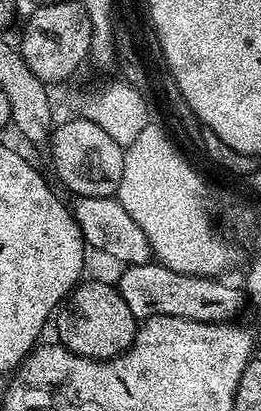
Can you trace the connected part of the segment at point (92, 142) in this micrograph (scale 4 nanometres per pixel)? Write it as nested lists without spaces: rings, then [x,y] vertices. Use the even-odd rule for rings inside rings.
[[[75,115],[72,121],[67,121],[64,125],[56,124],[49,138],[49,150],[51,149],[51,165],[55,168],[55,173],[59,176],[59,181],[67,189],[72,189],[72,194],[81,197],[110,197],[118,191],[121,183],[122,163],[124,146],[117,144],[97,123],[83,120],[82,116]]]

